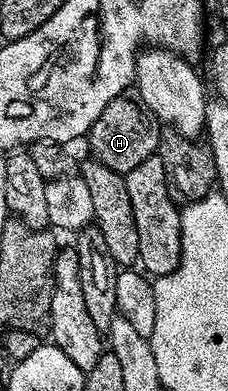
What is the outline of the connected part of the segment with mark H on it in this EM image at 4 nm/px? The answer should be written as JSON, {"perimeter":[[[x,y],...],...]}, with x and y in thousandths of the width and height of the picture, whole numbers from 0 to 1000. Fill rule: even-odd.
{"perimeter":[[[535,243],[487,253],[469,274],[452,274],[452,294],[417,304],[417,315],[390,330],[382,363],[404,409],[452,417],[452,427],[487,427],[487,437],[522,445],[557,445],[592,437],[627,407],[675,399],[697,376],[706,332],[715,322],[689,297],[596,243]]]}

